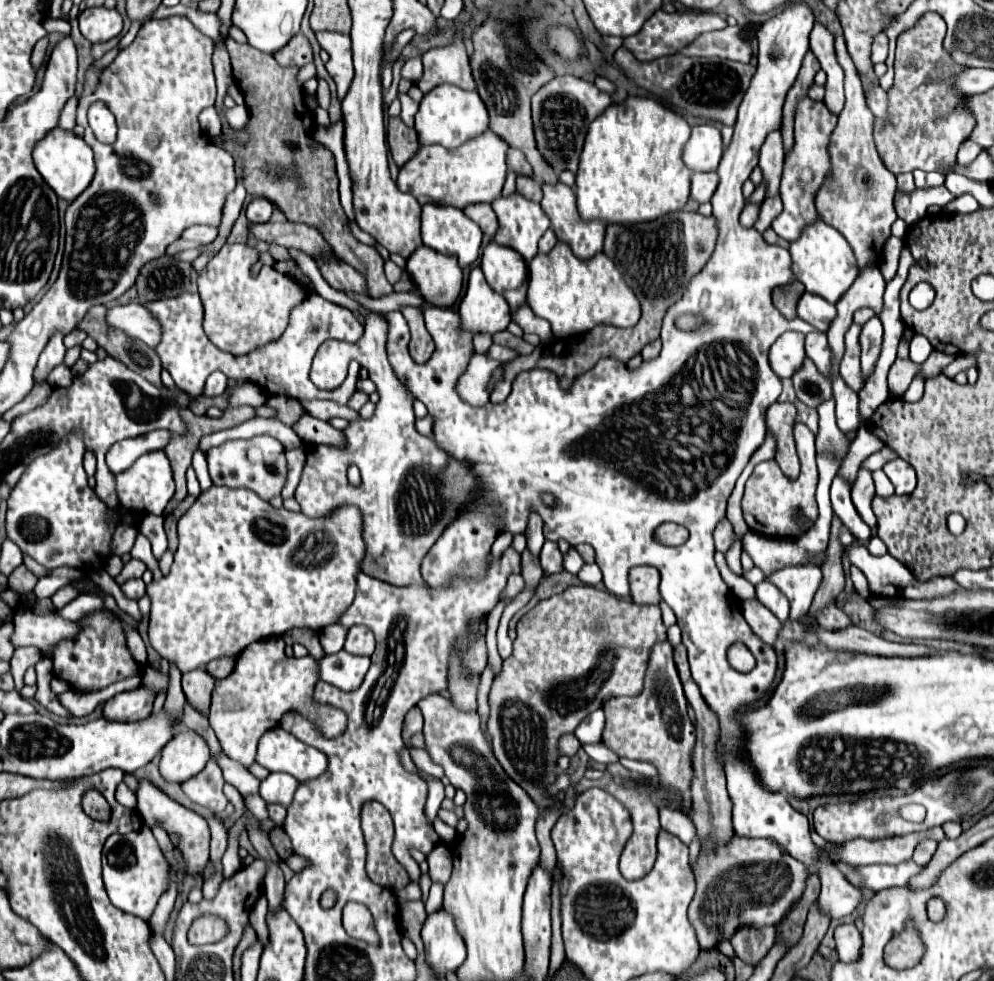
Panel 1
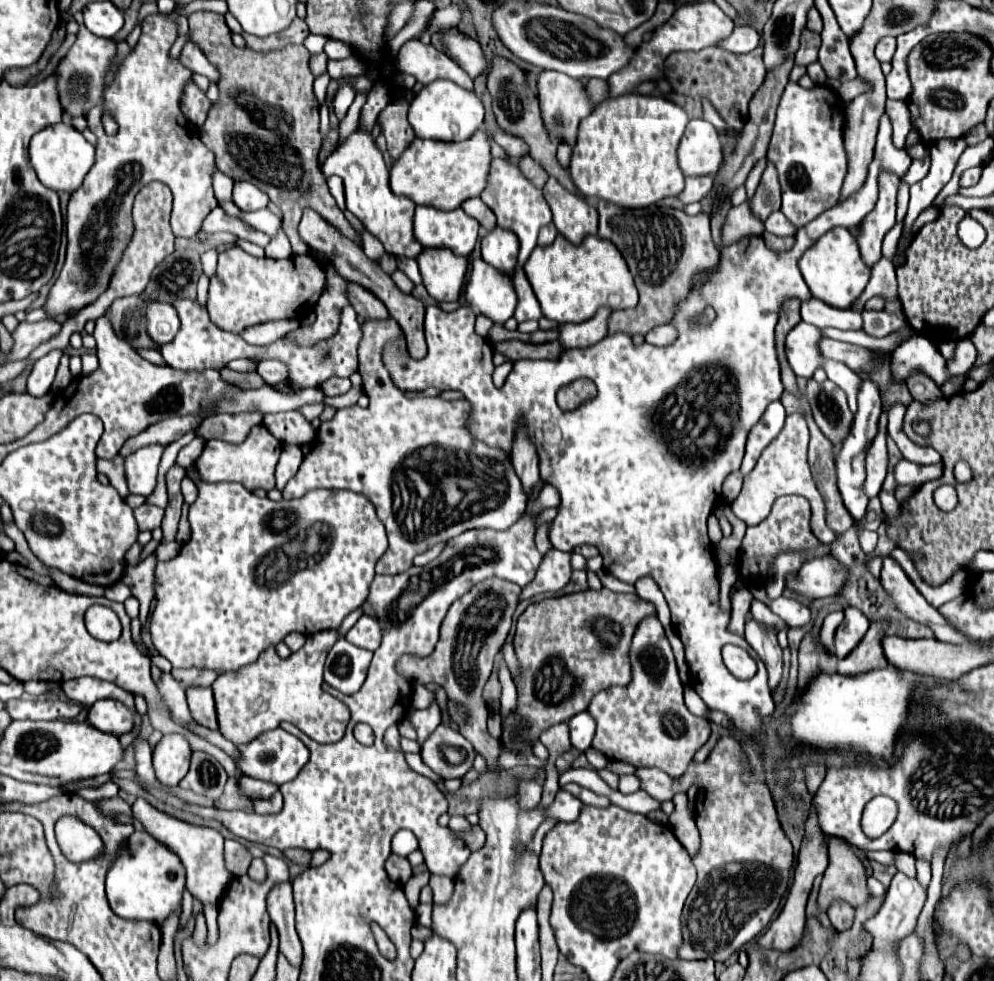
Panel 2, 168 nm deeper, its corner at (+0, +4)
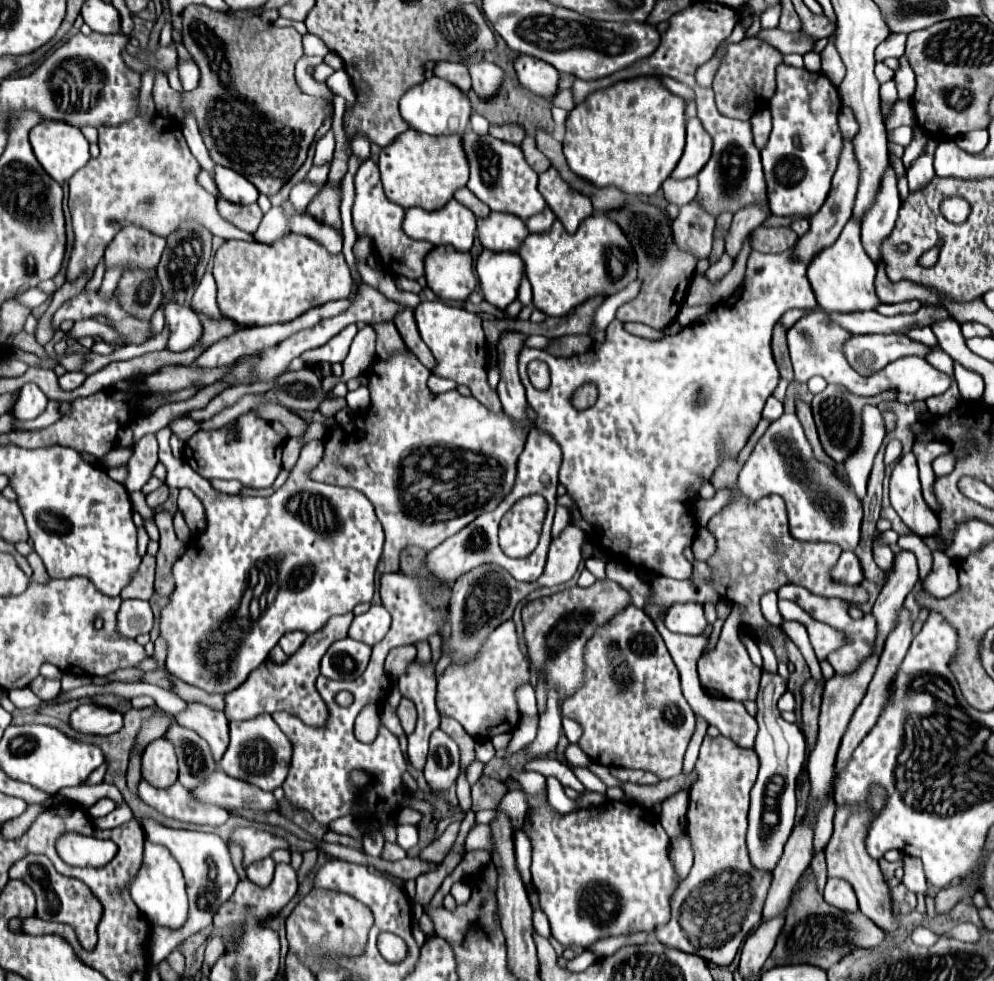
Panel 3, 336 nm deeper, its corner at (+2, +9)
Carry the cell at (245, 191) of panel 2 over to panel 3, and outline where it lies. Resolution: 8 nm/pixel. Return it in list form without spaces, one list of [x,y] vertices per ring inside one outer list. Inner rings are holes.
[[[215,167],[215,183],[219,187],[219,193],[223,199],[239,205],[255,203],[259,197],[259,191],[253,183],[249,183],[243,175],[227,169],[227,167]]]

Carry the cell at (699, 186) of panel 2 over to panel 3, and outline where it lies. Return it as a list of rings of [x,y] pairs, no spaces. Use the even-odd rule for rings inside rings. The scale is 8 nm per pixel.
[[[669,177],[663,183],[663,193],[669,203],[675,203],[681,207],[681,205],[687,205],[697,195],[697,187],[699,187],[697,177],[687,177],[687,179]]]

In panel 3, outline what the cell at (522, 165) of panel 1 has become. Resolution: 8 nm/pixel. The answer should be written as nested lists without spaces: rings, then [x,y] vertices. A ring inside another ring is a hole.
[[[493,125],[493,127],[489,129],[489,135],[497,137],[497,139],[501,139],[501,141],[513,143],[513,145],[521,145],[521,141],[525,139],[525,131],[523,131],[523,127],[519,127],[519,125],[501,125],[501,127]]]

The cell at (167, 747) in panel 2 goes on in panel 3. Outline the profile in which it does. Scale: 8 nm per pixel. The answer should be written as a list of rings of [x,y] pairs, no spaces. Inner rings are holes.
[[[167,737],[151,741],[143,751],[141,775],[157,787],[167,787],[177,781],[177,755],[175,747]]]

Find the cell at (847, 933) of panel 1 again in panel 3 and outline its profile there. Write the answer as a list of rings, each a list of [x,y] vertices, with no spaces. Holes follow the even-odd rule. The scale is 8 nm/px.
[[[827,879],[825,885],[825,901],[841,911],[855,913],[857,911],[857,897],[851,889],[851,885],[843,879]]]

